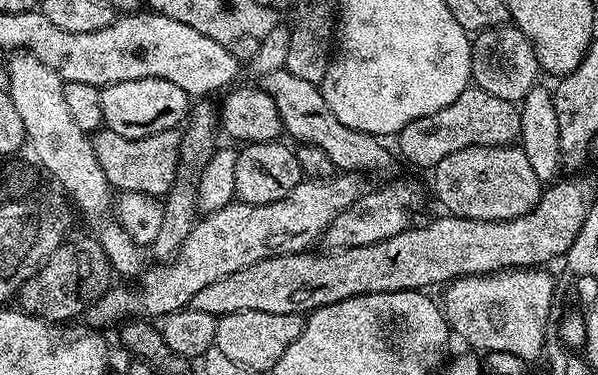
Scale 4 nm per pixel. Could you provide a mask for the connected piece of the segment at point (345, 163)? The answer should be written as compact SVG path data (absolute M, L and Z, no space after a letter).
M285 69L263 75L262 86L278 105L280 125L286 135L289 135L289 140L297 139L297 144L309 143L322 149L332 164L344 173L380 171L387 165L388 151L380 144L383 142L377 136L350 129L350 125L342 125L342 121L338 121L338 117L334 117L326 105L324 92L317 84L302 81L302 77L294 77L294 73Z

